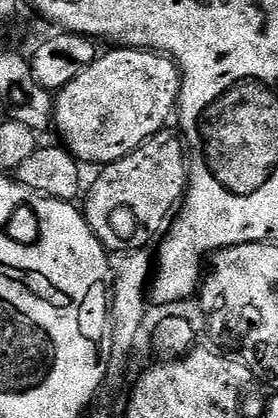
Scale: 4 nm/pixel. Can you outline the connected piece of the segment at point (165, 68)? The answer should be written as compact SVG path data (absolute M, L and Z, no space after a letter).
M114 48L111 51L111 54L103 53L88 68L84 68L84 72L76 76L76 80L57 91L54 100L53 129L58 130L59 136L62 137L61 145L82 164L105 164L128 156L163 130L178 105L182 73L173 58L153 50Z

